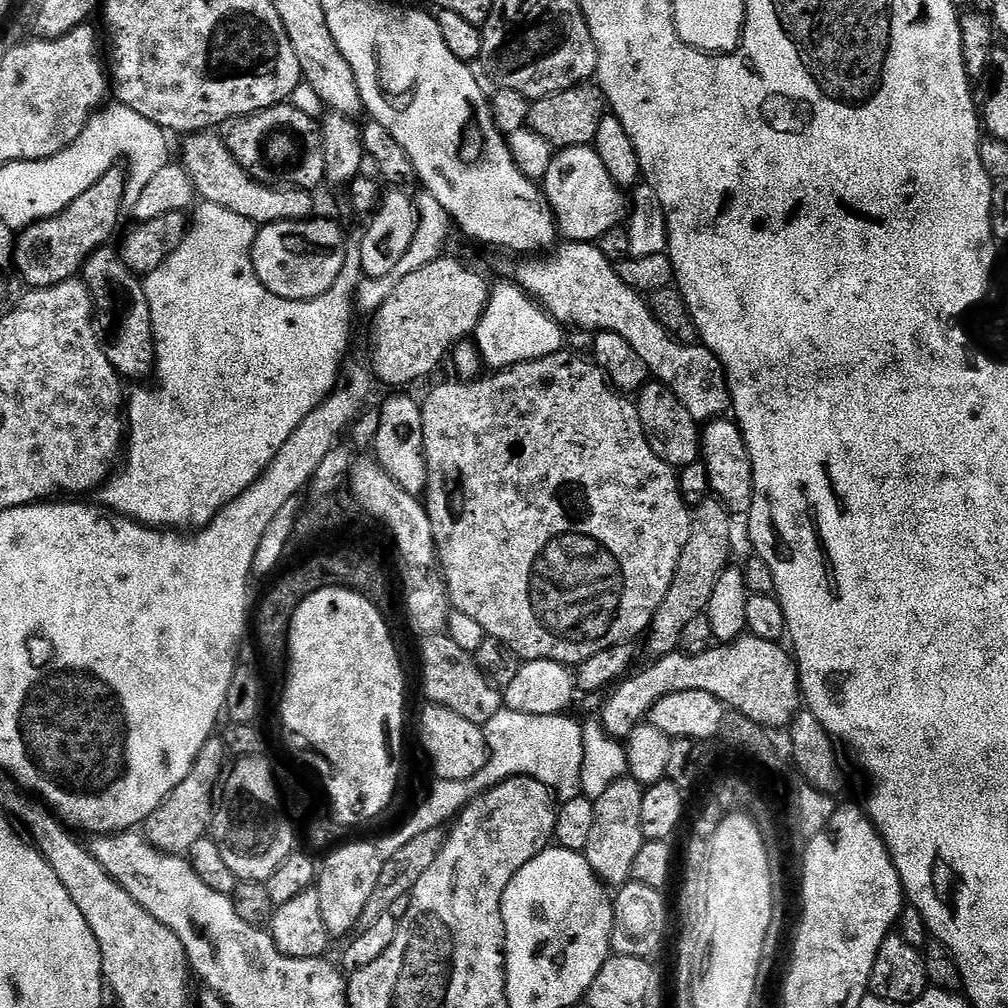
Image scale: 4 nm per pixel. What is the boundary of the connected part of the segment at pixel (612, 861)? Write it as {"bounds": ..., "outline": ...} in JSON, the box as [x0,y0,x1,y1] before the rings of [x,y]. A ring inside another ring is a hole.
{"bounds":[583,779,645,886],"outline":[[[618,779],[606,787],[603,795],[594,801],[594,826],[583,853],[596,877],[605,885],[623,886],[632,880],[634,858],[638,858],[638,850],[642,850],[645,841],[642,834],[644,790],[645,785],[634,779]]]}

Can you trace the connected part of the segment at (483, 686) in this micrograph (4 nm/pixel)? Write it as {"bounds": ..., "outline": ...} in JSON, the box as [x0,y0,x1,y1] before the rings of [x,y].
{"bounds":[420,634,502,722],"outline":[[[446,634],[423,637],[424,645],[420,648],[420,656],[424,659],[424,692],[429,696],[432,704],[441,704],[444,708],[452,708],[462,718],[470,718],[477,722],[484,722],[490,715],[488,700],[499,705],[502,700],[501,693],[492,690],[488,696],[490,682],[476,667],[473,653],[462,650],[458,642],[451,640]]]}

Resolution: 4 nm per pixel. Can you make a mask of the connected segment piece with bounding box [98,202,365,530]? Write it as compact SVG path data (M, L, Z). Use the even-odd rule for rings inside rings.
M207 202L199 205L201 208L197 210L196 217L193 215L190 220L188 233L184 235L184 241L178 246L178 250L174 250L174 254L170 254L166 258L166 262L162 262L162 266L158 266L152 273L143 277L144 289L146 290L146 298L150 302L150 314L152 315L152 325L154 326L154 338L156 339L156 371L154 380L158 383L153 388L140 388L144 386L136 386L136 388L127 393L126 396L126 460L128 456L128 465L124 469L121 467L119 471L108 477L106 483L99 489L99 503L105 509L111 510L122 516L129 516L132 520L137 520L140 524L146 524L149 528L158 528L161 530L199 530L205 528L207 524L213 520L216 515L225 508L234 498L238 498L238 494L242 494L249 486L255 482L258 477L266 470L266 466L270 466L270 462L274 458L274 454L278 454L278 450L282 450L284 445L290 438L290 434L294 434L294 430L298 430L298 426L302 426L302 422L314 411L315 408L328 397L331 392L336 391L342 380L342 369L345 367L344 359L348 356L348 347L352 344L352 312L354 313L354 305L356 302L356 291L361 282L364 281L364 270L362 266L362 250L359 243L353 242L347 245L344 254L344 265L342 266L342 274L338 274L338 278L334 282L334 286L330 286L330 290L326 290L326 294L322 294L313 300L287 300L278 294L274 294L270 290L266 290L266 286L262 286L262 282L258 278L258 274L254 270L254 262L252 261L252 247L256 241L257 225L252 224L246 218L242 218L242 214L234 214L234 210L226 210L226 206L218 206L217 204L209 204Z

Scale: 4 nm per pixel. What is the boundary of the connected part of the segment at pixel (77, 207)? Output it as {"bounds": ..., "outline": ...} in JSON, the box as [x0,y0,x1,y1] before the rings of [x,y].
{"bounds":[14,166,127,290],"outline":[[[117,166],[106,170],[104,177],[98,182],[94,182],[94,186],[90,186],[90,190],[86,190],[86,194],[74,198],[74,202],[70,206],[66,206],[66,210],[62,210],[56,216],[39,220],[36,224],[23,229],[14,240],[14,263],[21,281],[29,289],[35,290],[37,288],[52,288],[56,284],[73,279],[83,269],[88,255],[96,248],[105,247],[111,241],[108,239],[115,234],[116,227],[120,224],[120,211],[126,208],[124,195],[127,185],[127,167]]]}

